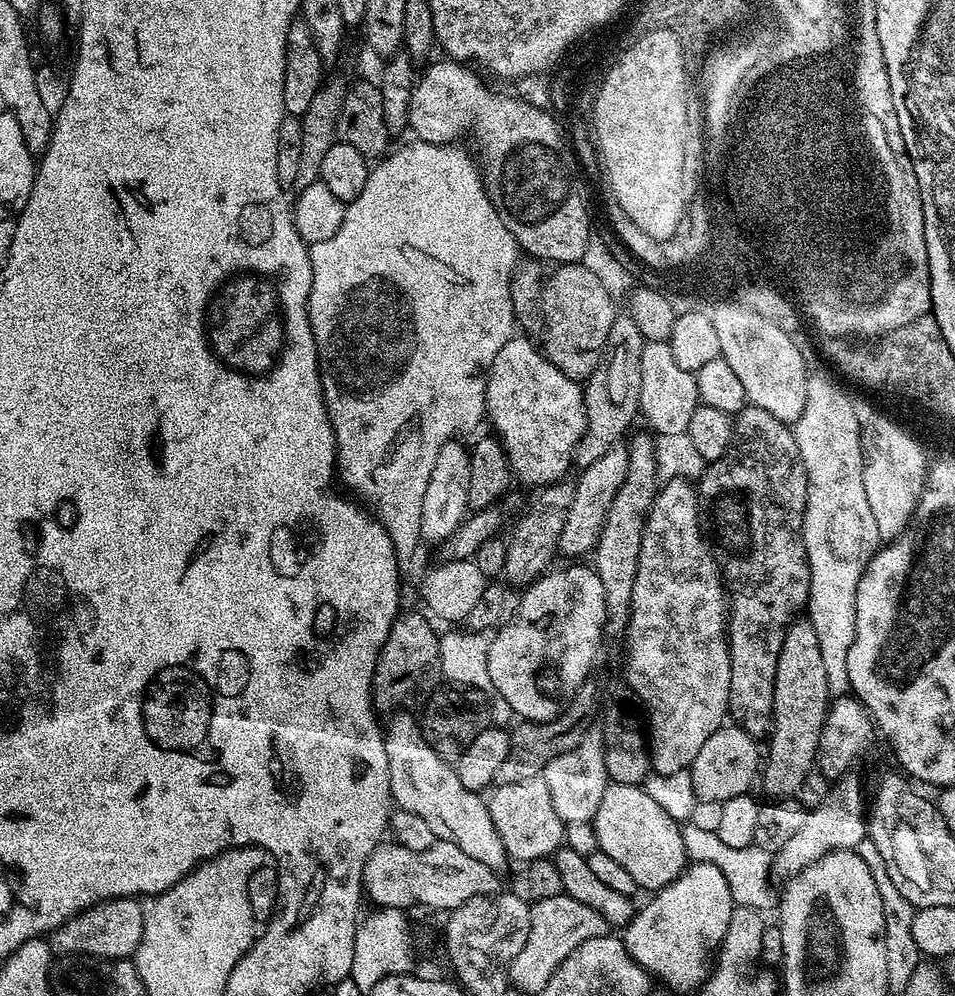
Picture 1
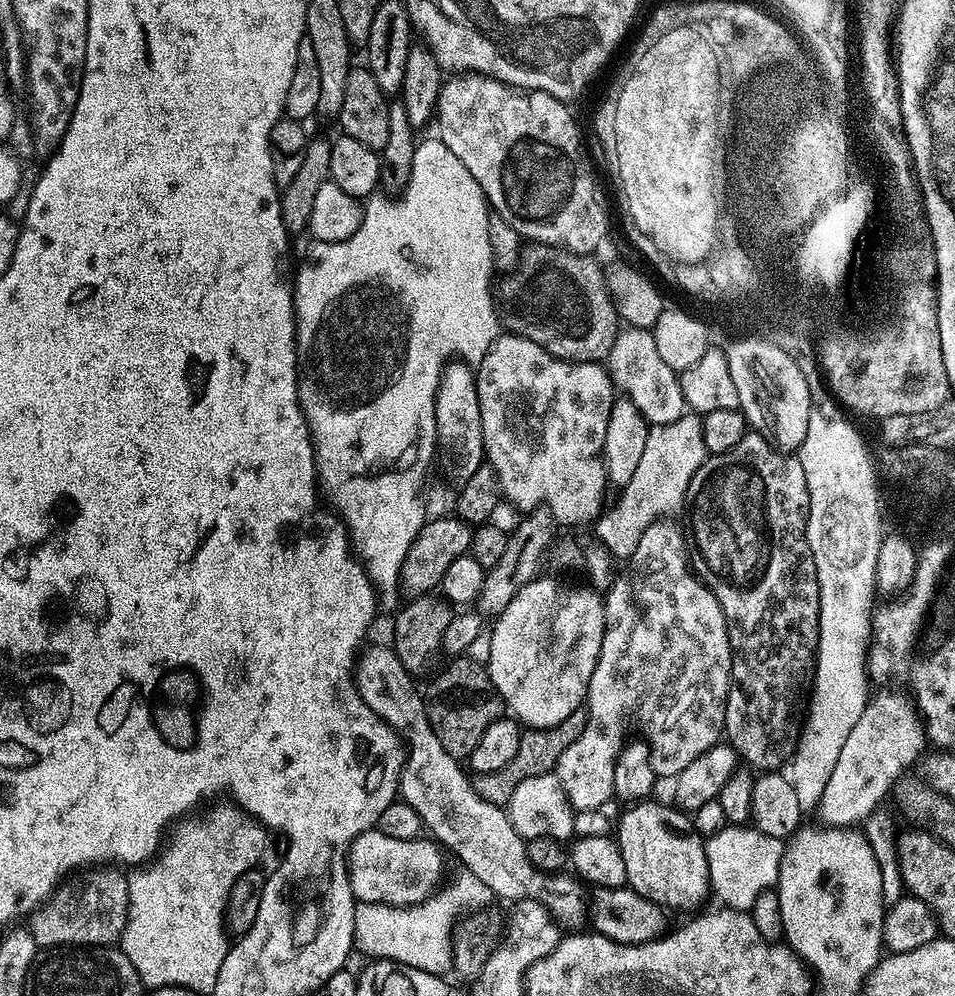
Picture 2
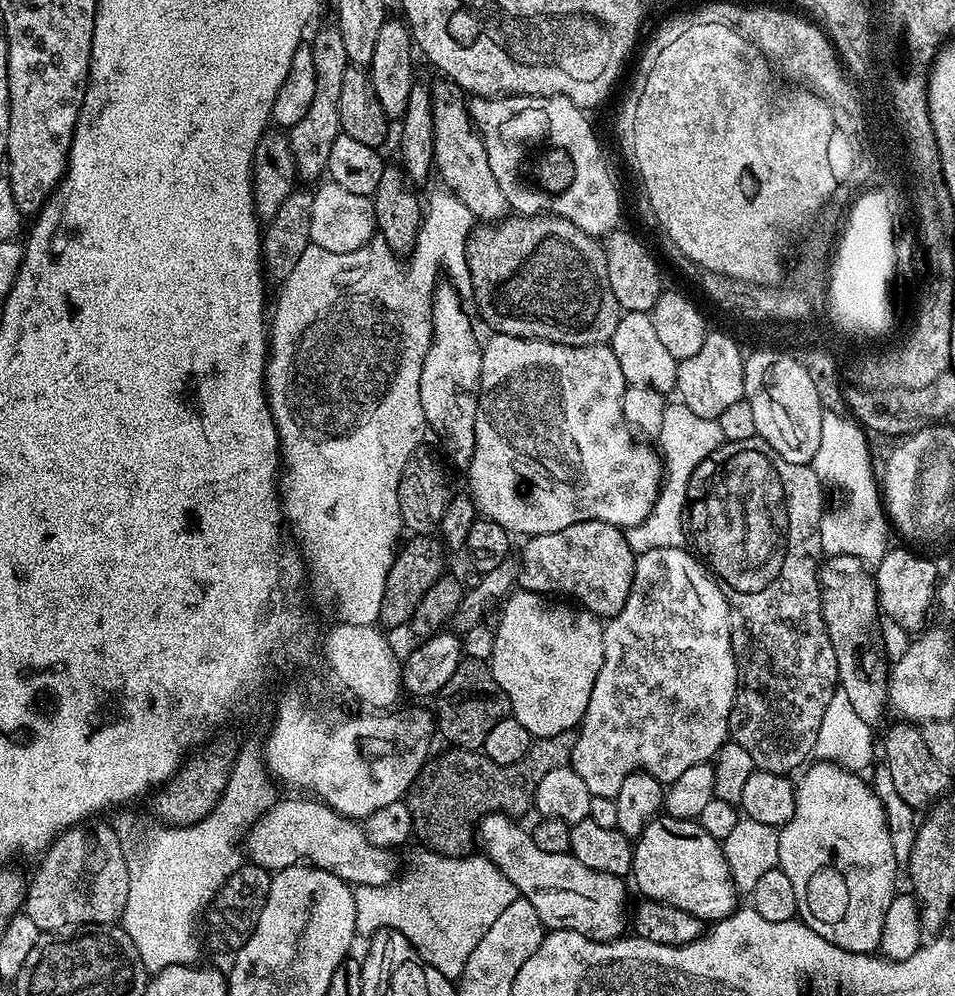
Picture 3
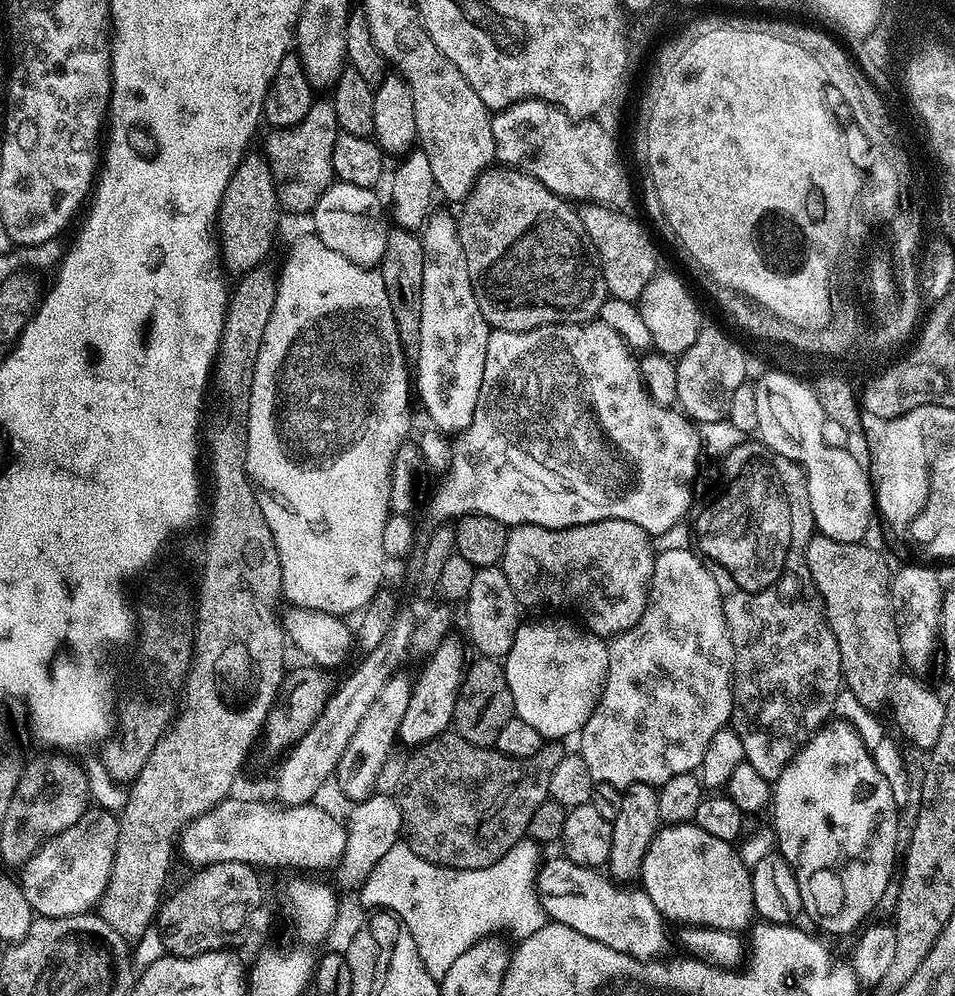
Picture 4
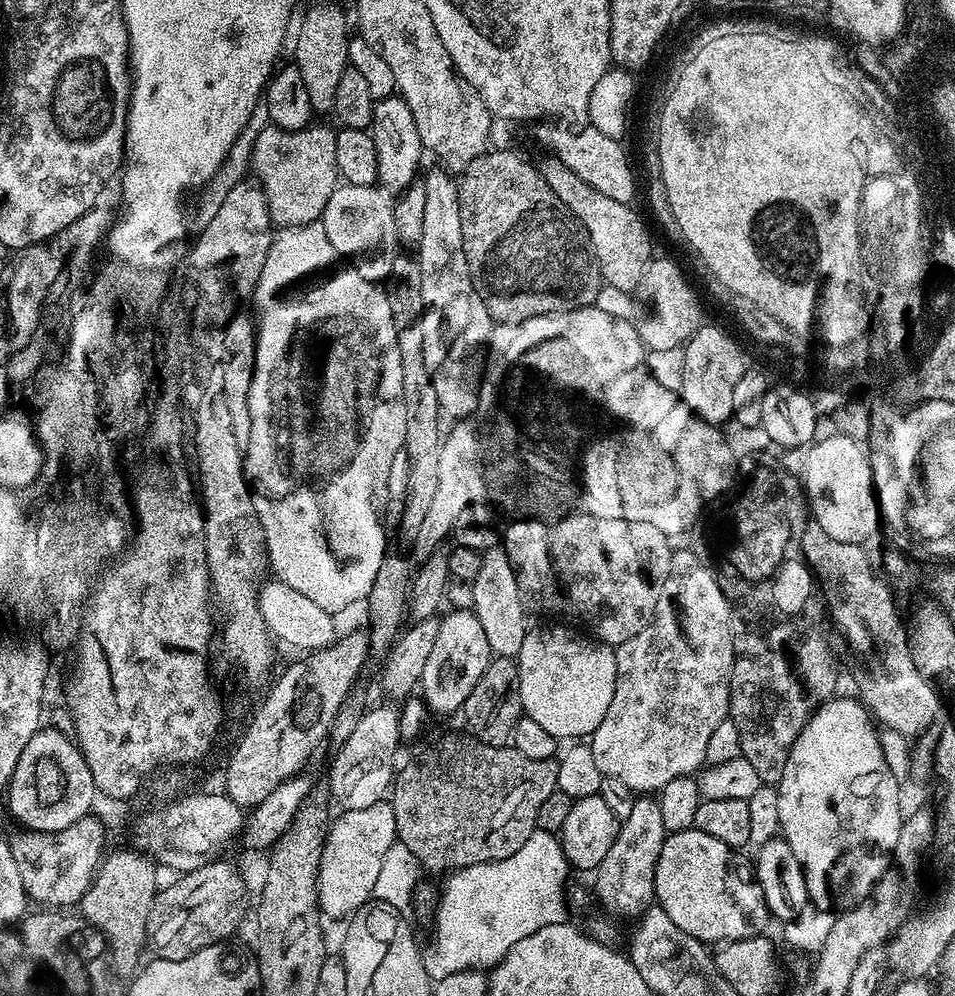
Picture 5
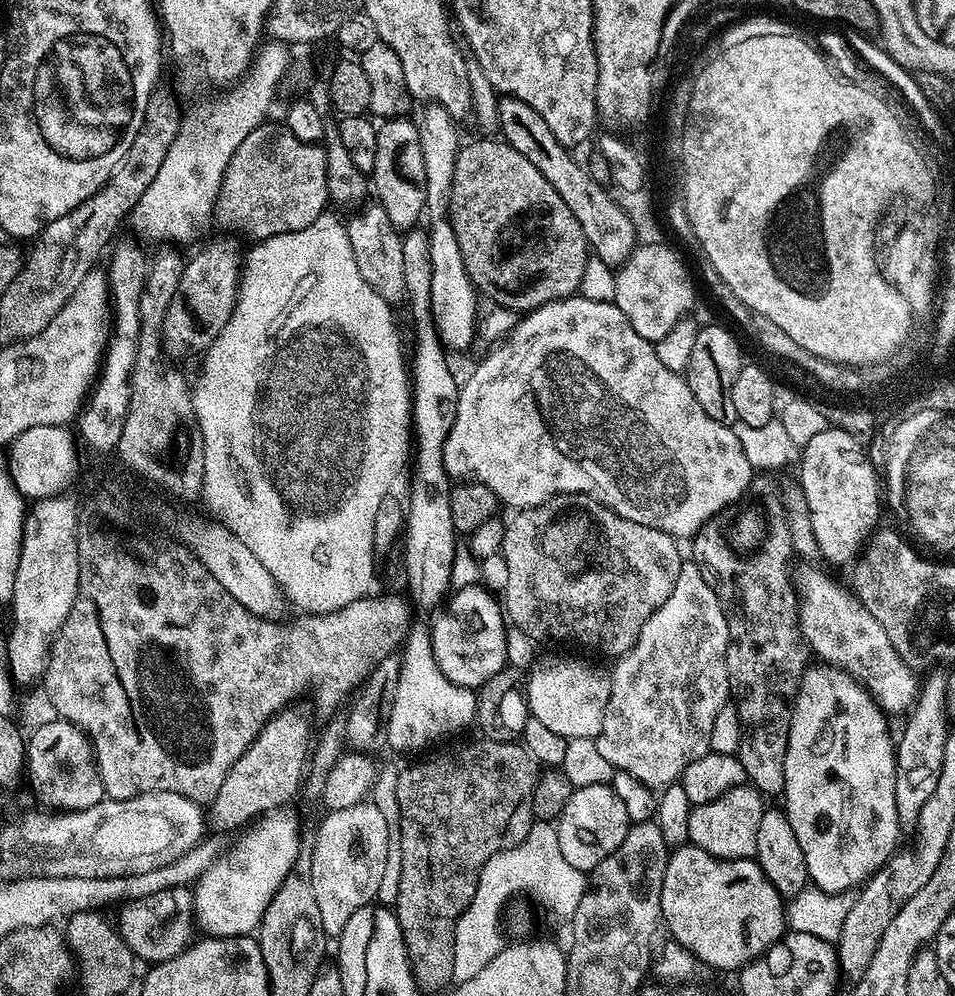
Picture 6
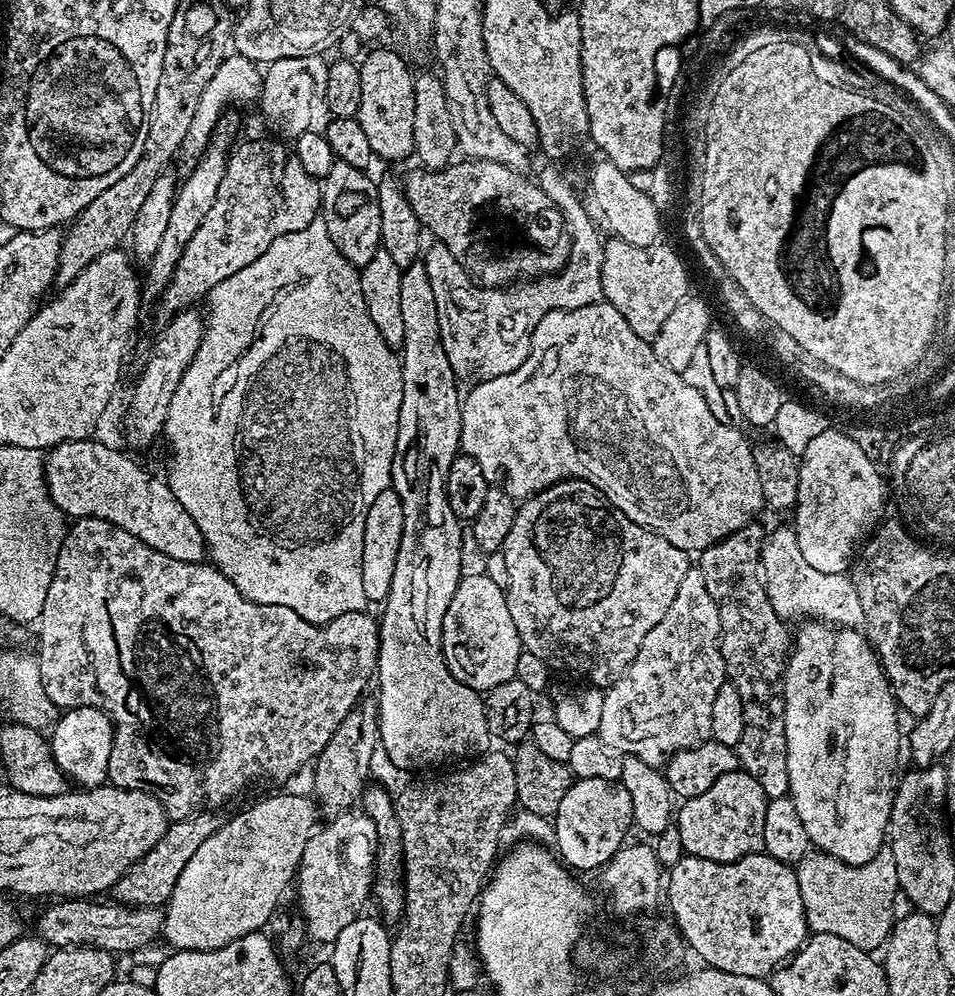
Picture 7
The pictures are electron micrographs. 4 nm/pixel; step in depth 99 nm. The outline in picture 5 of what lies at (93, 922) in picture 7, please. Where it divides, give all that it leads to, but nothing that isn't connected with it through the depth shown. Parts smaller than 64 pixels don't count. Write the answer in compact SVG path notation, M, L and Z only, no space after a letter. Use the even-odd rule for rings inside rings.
M224 858L211 860L206 866L198 866L198 870L190 870L175 877L173 884L159 889L154 898L154 906L150 906L150 914L146 922L146 948L157 960L181 960L190 958L190 954L198 954L198 950L206 950L206 946L224 944L236 932L240 919L244 916L244 880L240 872Z

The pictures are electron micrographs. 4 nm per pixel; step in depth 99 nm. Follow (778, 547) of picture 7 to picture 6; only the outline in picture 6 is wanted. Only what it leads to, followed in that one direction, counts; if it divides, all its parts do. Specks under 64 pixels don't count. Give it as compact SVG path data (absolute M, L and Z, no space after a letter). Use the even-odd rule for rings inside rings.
M808 562L801 563L802 565L796 572L793 573L793 585L795 588L795 591L797 593L798 597L798 607L797 612L799 614L799 622L800 622L800 634L801 639L805 642L805 645L816 655L816 653L820 656L818 657L823 663L831 664L833 667L838 667L843 669L845 672L850 673L861 685L864 686L865 689L871 694L871 696L876 700L876 704L879 705L881 709L886 714L894 716L894 714L898 714L901 712L905 713L906 711L909 711L913 704L915 704L915 700L919 695L919 685L920 680L917 676L917 673L909 667L909 665L905 662L904 659L901 658L901 656L898 654L896 650L894 650L894 646L892 646L892 643L890 642L890 638L886 635L886 630L882 628L881 625L879 625L878 620L874 618L872 614L862 604L860 603L860 600L857 599L854 592L852 592L851 589L848 589L847 587L842 588L841 584L836 582L832 577L827 576L827 574L814 567L810 566Z

